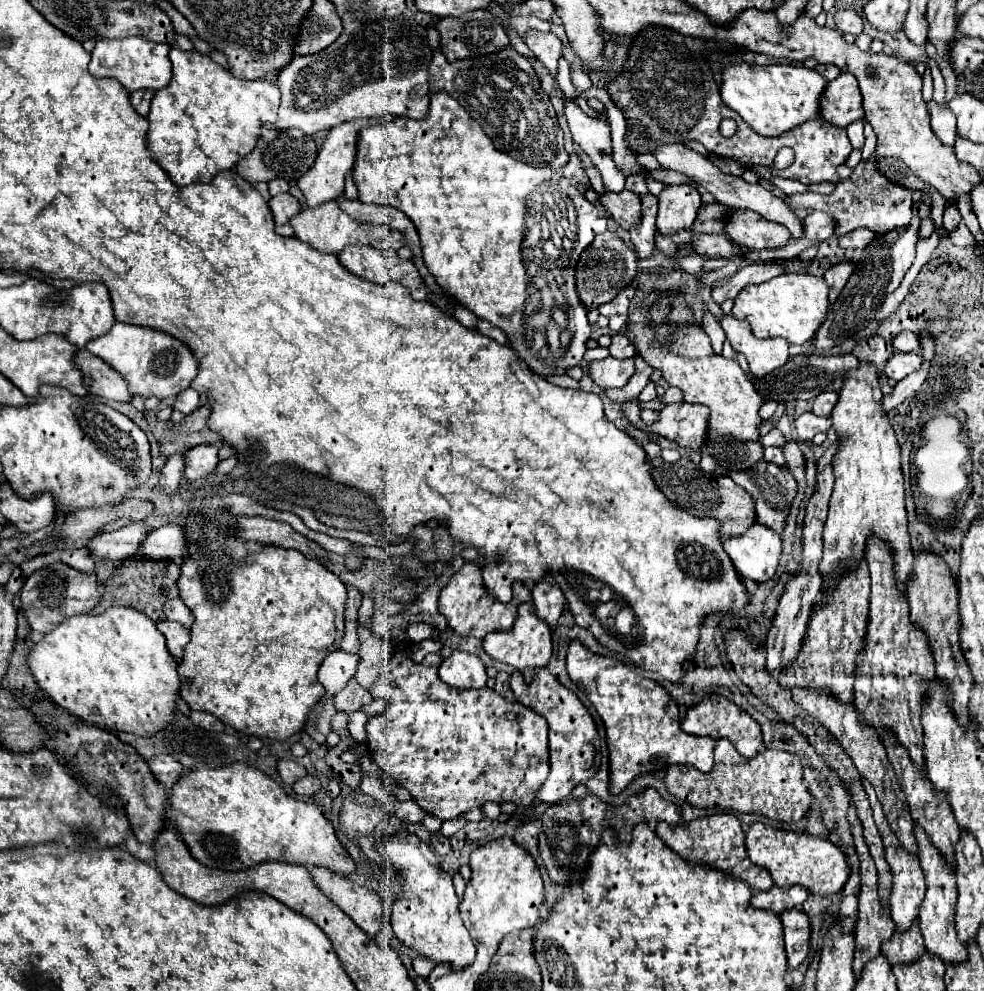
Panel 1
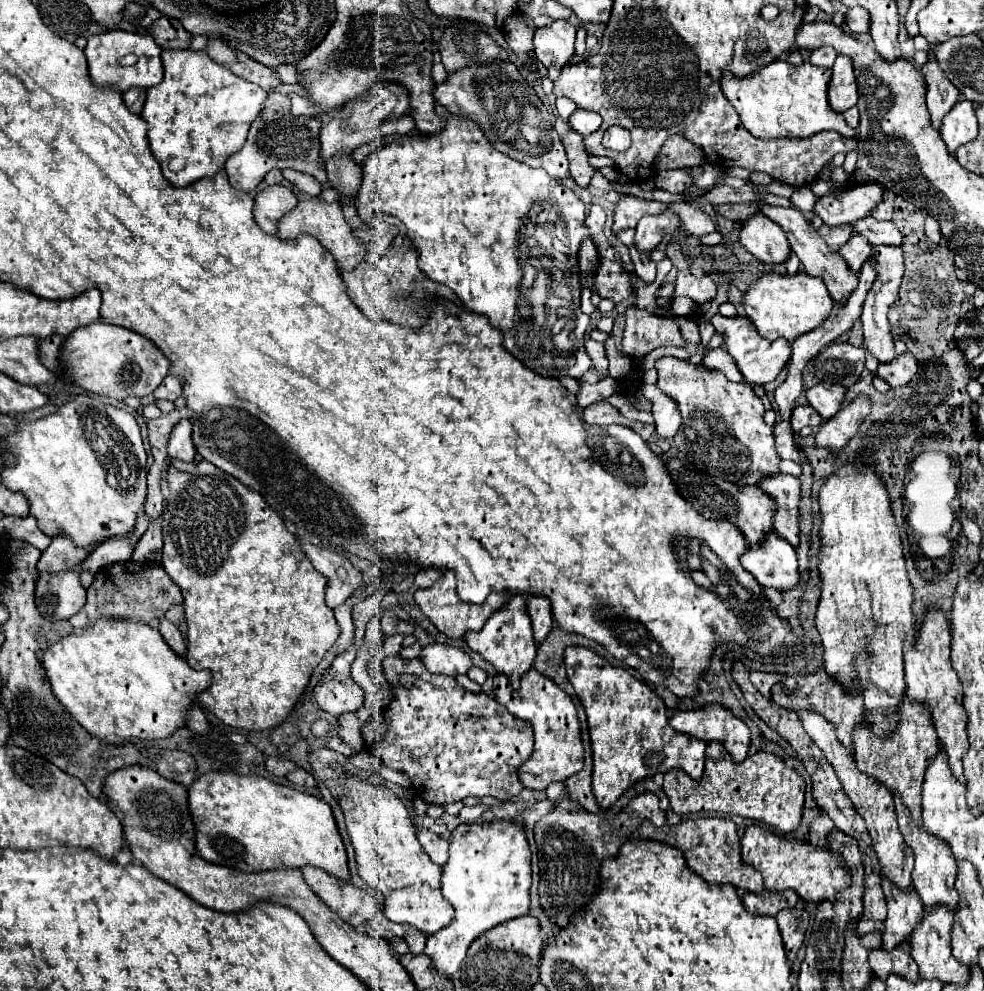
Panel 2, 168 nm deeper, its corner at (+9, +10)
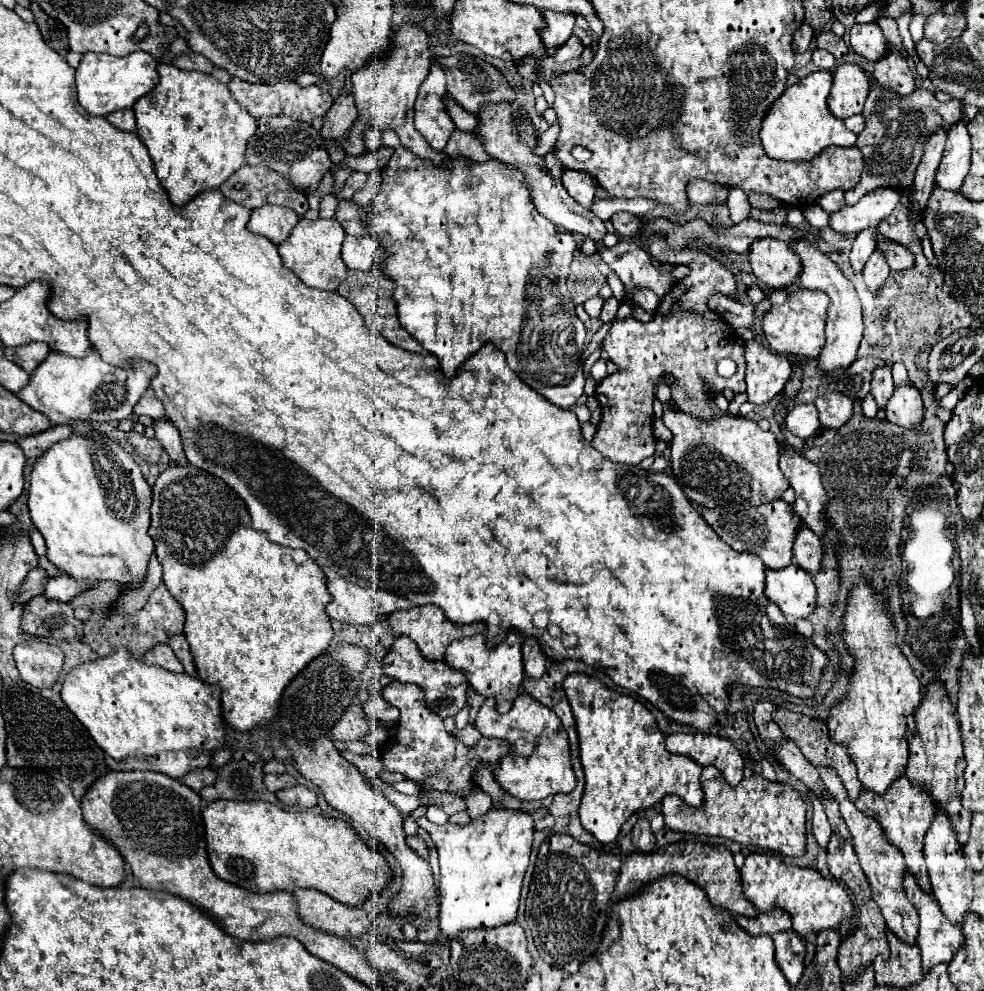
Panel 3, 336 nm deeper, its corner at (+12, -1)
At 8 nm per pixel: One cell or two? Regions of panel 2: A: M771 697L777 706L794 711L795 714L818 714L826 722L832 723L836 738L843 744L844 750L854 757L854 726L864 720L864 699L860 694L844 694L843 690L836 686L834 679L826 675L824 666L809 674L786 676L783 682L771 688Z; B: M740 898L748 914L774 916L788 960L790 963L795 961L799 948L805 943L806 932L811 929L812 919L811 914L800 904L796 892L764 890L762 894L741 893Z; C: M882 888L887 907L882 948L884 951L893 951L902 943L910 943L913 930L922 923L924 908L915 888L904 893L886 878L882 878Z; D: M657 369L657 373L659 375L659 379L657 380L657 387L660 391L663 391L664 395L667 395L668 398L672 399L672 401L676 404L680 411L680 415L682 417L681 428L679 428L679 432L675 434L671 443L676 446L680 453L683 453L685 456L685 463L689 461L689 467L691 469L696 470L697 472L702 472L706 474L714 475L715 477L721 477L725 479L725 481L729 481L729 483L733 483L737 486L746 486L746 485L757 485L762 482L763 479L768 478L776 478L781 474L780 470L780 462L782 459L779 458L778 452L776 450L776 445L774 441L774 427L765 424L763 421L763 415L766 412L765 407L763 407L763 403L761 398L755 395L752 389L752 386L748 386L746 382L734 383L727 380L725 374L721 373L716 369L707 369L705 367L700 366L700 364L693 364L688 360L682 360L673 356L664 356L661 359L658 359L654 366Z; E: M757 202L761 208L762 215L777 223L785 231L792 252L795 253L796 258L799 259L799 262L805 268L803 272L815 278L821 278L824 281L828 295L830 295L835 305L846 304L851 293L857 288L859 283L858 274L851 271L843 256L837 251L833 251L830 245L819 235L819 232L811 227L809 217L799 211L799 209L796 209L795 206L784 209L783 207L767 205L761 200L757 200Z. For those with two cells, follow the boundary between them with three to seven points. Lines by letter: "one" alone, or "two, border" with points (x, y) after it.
A: one
B: two, border (799, 904), (787, 909), (781, 909), (773, 915)
C: one
D: one
E: one

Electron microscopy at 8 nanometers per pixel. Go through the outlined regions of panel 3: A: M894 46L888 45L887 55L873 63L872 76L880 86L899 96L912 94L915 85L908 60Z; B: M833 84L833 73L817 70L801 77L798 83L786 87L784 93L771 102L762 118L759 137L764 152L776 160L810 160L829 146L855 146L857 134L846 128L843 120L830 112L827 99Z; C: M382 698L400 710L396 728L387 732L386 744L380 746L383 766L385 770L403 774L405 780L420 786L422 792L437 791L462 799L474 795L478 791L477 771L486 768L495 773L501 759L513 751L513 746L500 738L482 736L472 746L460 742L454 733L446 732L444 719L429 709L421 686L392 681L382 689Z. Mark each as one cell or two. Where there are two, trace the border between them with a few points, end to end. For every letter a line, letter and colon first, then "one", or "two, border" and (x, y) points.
A: one
B: one
C: one

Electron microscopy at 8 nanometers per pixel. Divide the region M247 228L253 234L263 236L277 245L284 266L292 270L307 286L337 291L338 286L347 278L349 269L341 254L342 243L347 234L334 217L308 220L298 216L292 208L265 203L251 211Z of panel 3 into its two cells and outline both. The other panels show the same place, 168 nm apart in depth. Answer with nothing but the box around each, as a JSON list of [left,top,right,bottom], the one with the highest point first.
[[247,203,300,245],[277,217,349,291]]

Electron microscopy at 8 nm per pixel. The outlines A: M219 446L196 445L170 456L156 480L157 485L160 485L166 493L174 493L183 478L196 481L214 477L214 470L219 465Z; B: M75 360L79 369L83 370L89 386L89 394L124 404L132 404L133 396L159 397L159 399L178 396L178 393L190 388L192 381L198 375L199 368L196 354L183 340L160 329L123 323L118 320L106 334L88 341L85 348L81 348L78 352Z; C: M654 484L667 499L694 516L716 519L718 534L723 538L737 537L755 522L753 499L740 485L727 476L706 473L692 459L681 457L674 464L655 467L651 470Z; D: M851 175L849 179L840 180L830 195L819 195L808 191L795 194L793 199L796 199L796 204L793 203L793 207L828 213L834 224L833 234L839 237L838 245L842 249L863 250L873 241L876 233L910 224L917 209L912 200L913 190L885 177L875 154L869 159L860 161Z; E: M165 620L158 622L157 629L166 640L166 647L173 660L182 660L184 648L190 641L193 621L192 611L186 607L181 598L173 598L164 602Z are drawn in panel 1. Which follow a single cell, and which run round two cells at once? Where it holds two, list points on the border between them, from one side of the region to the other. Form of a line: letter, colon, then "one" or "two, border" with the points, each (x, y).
A: two, border (189, 448), (184, 453), (182, 471), (184, 477)
B: two, border (84, 348), (107, 362), (127, 383), (133, 395)
C: one
D: two, border (875, 233), (865, 227), (858, 227), (839, 237)
E: two, border (165, 619), (178, 620), (189, 628)

